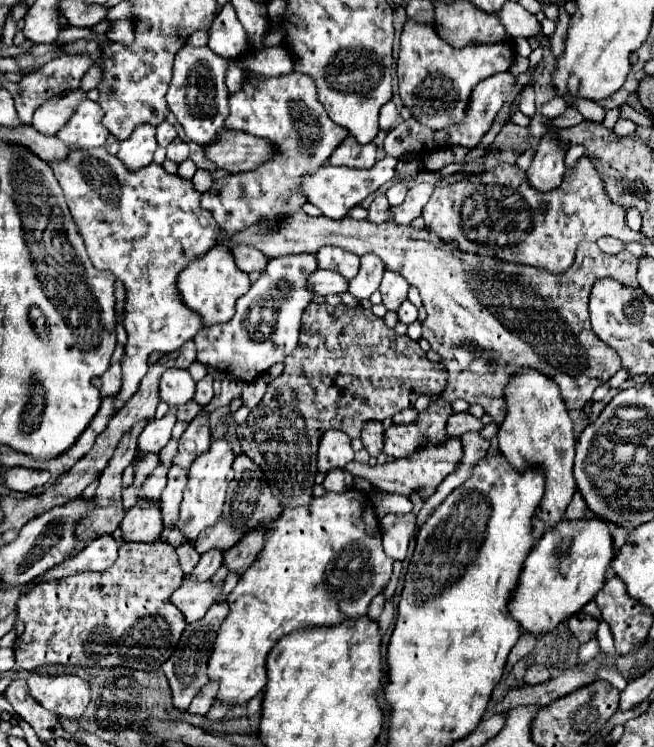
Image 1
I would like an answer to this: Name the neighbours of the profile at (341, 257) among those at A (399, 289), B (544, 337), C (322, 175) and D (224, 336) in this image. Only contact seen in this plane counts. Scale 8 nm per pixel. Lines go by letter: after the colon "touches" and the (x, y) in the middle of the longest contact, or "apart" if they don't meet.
A: apart
B: touches (340, 248)
C: apart
D: touches (316, 261)

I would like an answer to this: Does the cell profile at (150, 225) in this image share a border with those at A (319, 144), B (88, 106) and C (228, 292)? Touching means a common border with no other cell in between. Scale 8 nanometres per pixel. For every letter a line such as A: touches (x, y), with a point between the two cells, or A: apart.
A: touches (210, 212)
B: touches (87, 148)
C: touches (179, 292)

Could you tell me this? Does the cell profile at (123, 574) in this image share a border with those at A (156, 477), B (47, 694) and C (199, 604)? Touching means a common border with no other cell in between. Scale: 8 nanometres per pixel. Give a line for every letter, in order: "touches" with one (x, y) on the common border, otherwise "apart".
A: apart
B: touches (25, 669)
C: touches (174, 604)

